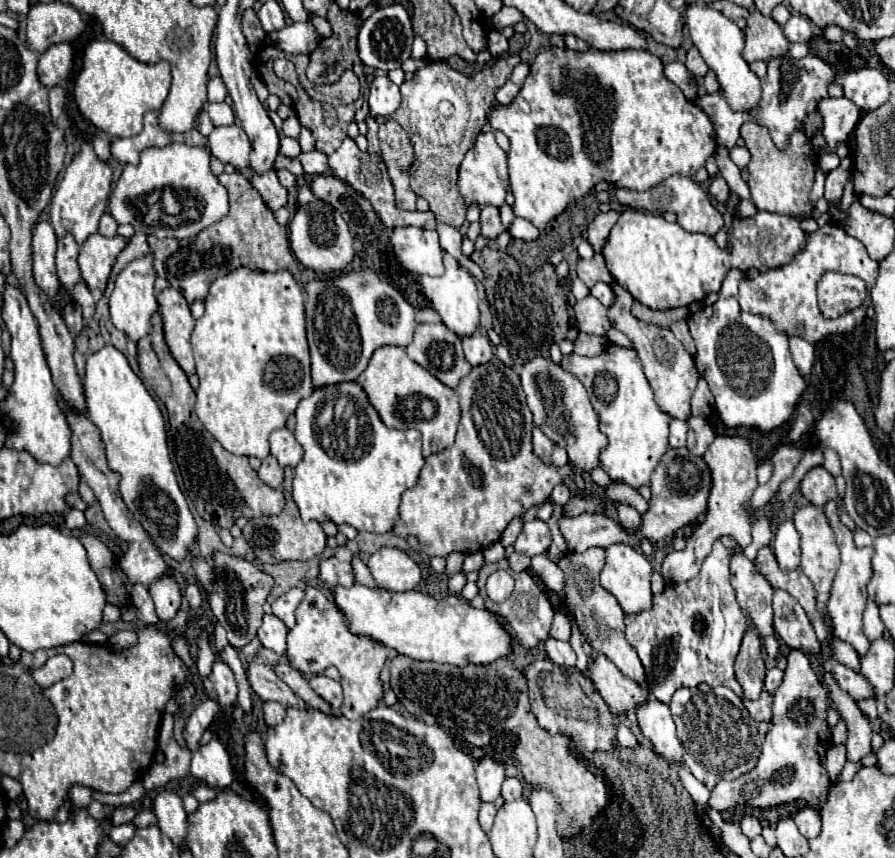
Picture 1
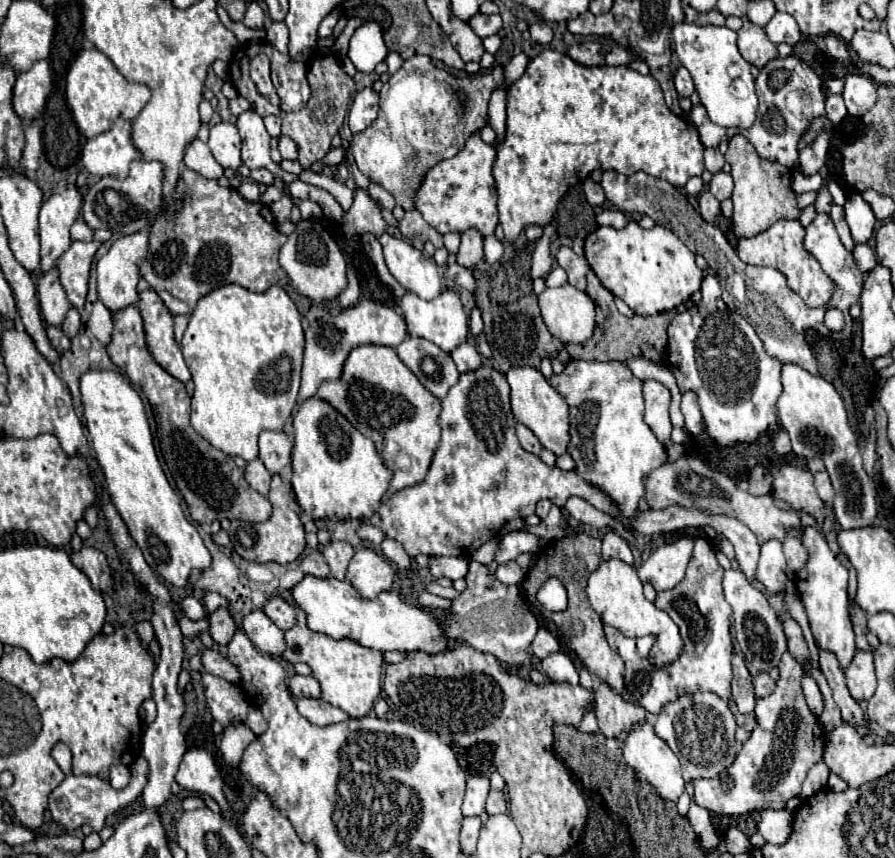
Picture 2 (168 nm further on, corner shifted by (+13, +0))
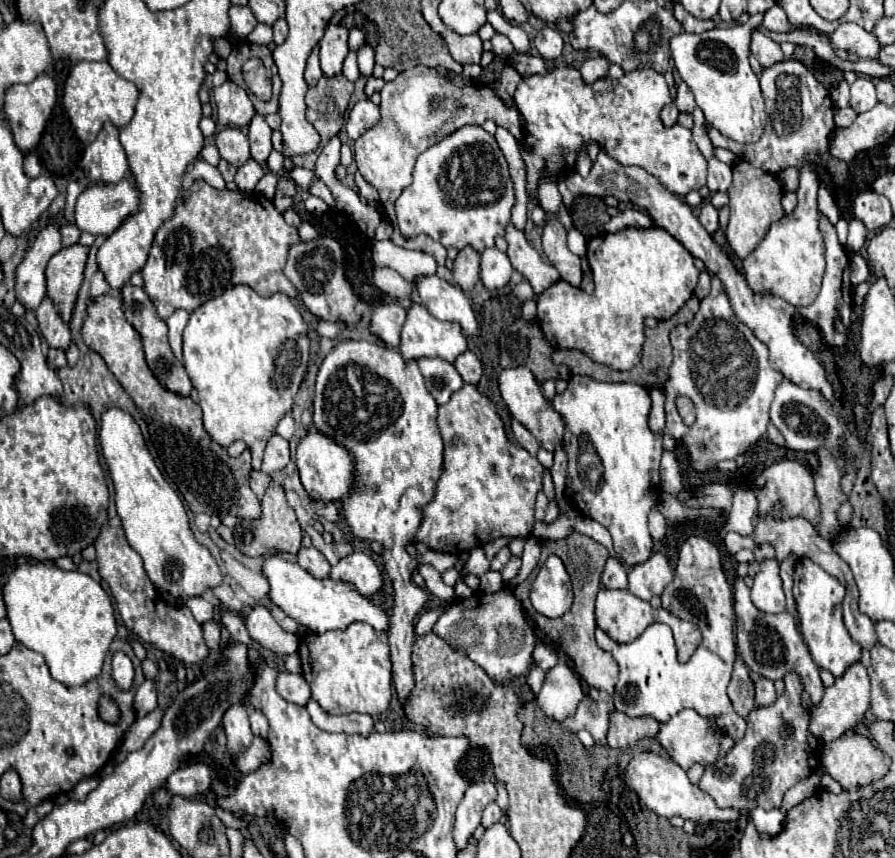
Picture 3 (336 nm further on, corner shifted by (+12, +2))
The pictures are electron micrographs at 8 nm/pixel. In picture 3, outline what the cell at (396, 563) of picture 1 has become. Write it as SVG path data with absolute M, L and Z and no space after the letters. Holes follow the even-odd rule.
M352 552L334 564L330 578L352 584L362 596L370 596L382 588L382 574L374 560L364 552Z

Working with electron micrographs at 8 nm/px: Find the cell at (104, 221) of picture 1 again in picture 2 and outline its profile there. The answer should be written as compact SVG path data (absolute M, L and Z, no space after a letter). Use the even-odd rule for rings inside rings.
M81 218L71 226L71 238L73 240L85 240L89 242L93 238L93 228L87 222L81 222Z

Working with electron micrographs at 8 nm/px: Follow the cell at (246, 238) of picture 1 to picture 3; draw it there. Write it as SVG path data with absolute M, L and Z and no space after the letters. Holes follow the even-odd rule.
M196 180L190 188L190 198L186 202L178 200L176 214L156 232L148 262L140 272L144 290L162 320L168 320L178 308L194 312L236 284L246 284L260 296L284 292L294 298L298 290L284 276L288 250L294 242L300 242L298 230L284 222L282 214L278 214L266 196L232 192L228 188L216 190L204 180Z

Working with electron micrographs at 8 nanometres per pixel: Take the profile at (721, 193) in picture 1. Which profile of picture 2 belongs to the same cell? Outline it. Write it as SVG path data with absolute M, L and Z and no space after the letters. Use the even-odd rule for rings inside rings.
M701 192L699 194L699 212L701 212L703 220L711 222L719 212L719 200L713 198L711 192Z

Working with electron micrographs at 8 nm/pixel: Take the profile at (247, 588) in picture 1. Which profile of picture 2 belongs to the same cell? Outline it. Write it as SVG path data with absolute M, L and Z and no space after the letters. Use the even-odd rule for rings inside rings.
M219 606L213 614L209 614L209 634L217 644L229 644L235 634L235 620L225 606Z

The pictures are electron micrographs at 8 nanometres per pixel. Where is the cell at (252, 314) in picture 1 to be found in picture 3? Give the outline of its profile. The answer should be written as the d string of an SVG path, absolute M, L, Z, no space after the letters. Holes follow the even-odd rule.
M234 286L208 300L190 314L184 328L184 364L190 382L198 390L204 412L204 428L222 446L244 440L252 452L252 468L260 470L262 454L278 420L292 410L294 396L308 368L308 328L296 306L282 292L268 298L258 296L250 286Z

